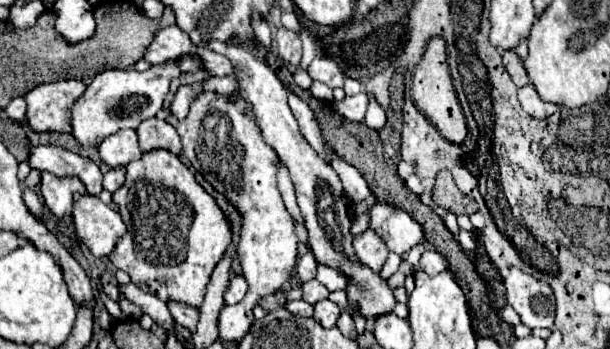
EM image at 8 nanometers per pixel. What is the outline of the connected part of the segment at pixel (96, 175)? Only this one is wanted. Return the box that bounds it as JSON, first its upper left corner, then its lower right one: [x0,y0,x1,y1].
[27,146,103,196]

